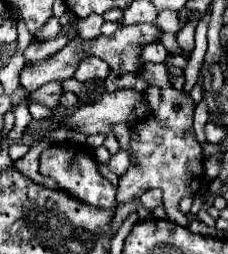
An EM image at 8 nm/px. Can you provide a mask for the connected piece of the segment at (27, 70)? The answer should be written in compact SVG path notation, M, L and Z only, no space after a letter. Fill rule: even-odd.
M73 38L67 46L63 46L57 54L53 54L47 60L41 60L37 64L25 64L19 74L19 84L27 90L37 90L39 86L51 82L51 80L65 80L73 78L77 64L85 58L83 54L77 54L77 48L83 40Z

